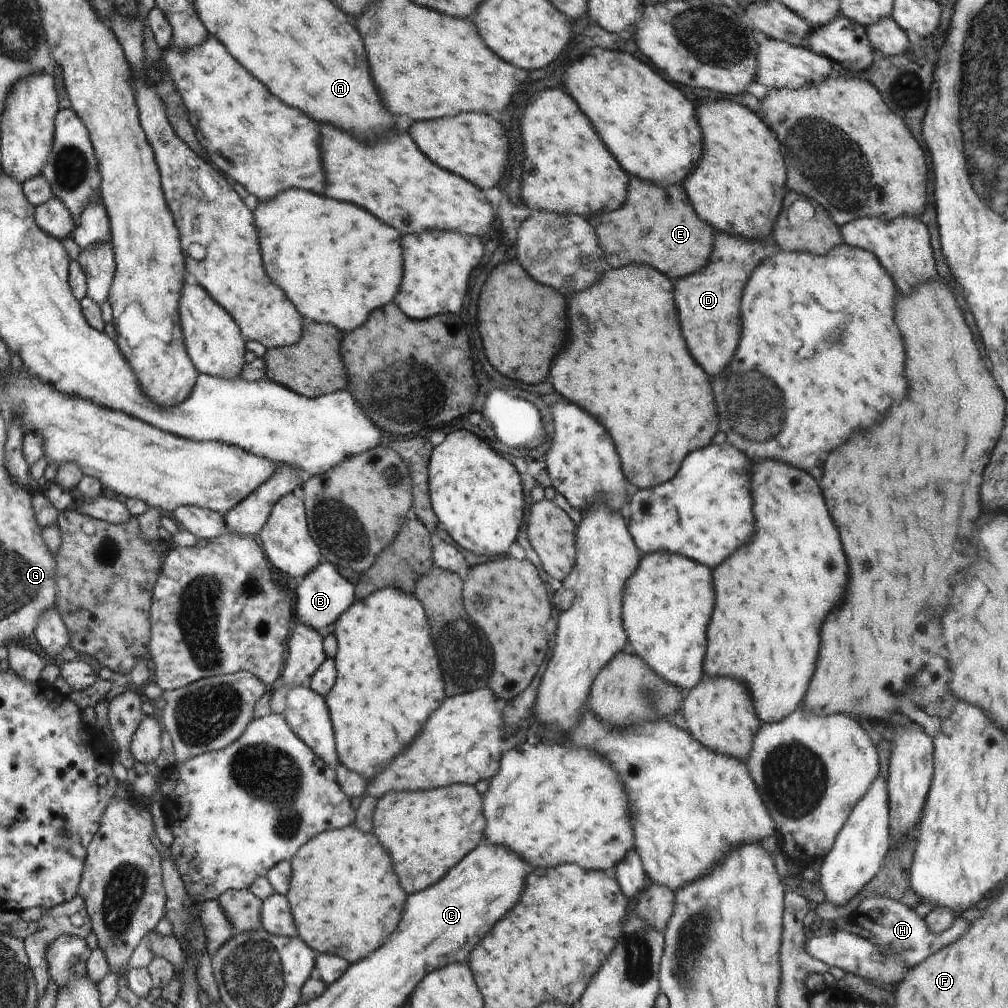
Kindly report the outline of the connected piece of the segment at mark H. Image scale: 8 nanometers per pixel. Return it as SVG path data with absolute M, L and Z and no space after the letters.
M872 895L861 900L858 908L853 912L851 920L860 928L872 932L876 939L870 940L883 951L892 951L900 955L907 962L908 968L920 964L925 958L938 952L943 946L956 942L970 928L970 922L966 922L966 919L956 914L951 928L941 934L932 933L928 929L926 921L920 918L915 910L908 908L908 905L882 895Z

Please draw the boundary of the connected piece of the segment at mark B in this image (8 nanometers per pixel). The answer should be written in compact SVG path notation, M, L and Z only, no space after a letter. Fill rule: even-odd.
M326 560L319 564L314 572L305 576L298 588L294 588L294 590L296 590L294 594L297 598L296 614L298 620L317 631L334 624L338 620L338 616L342 616L349 610L352 602L355 602L354 596L356 596L354 586L348 580L344 580L338 574L338 570L332 566L332 563Z

